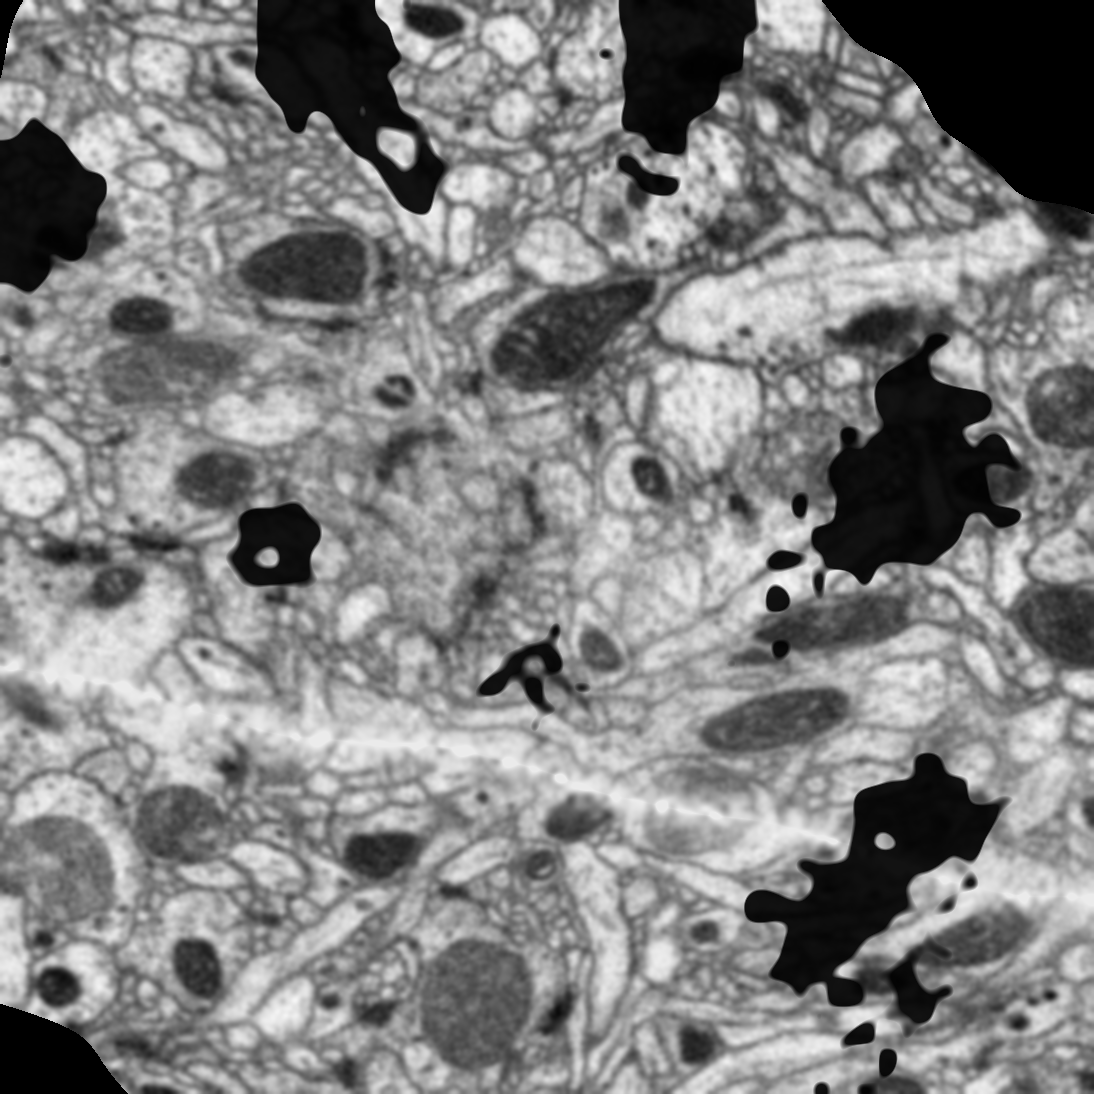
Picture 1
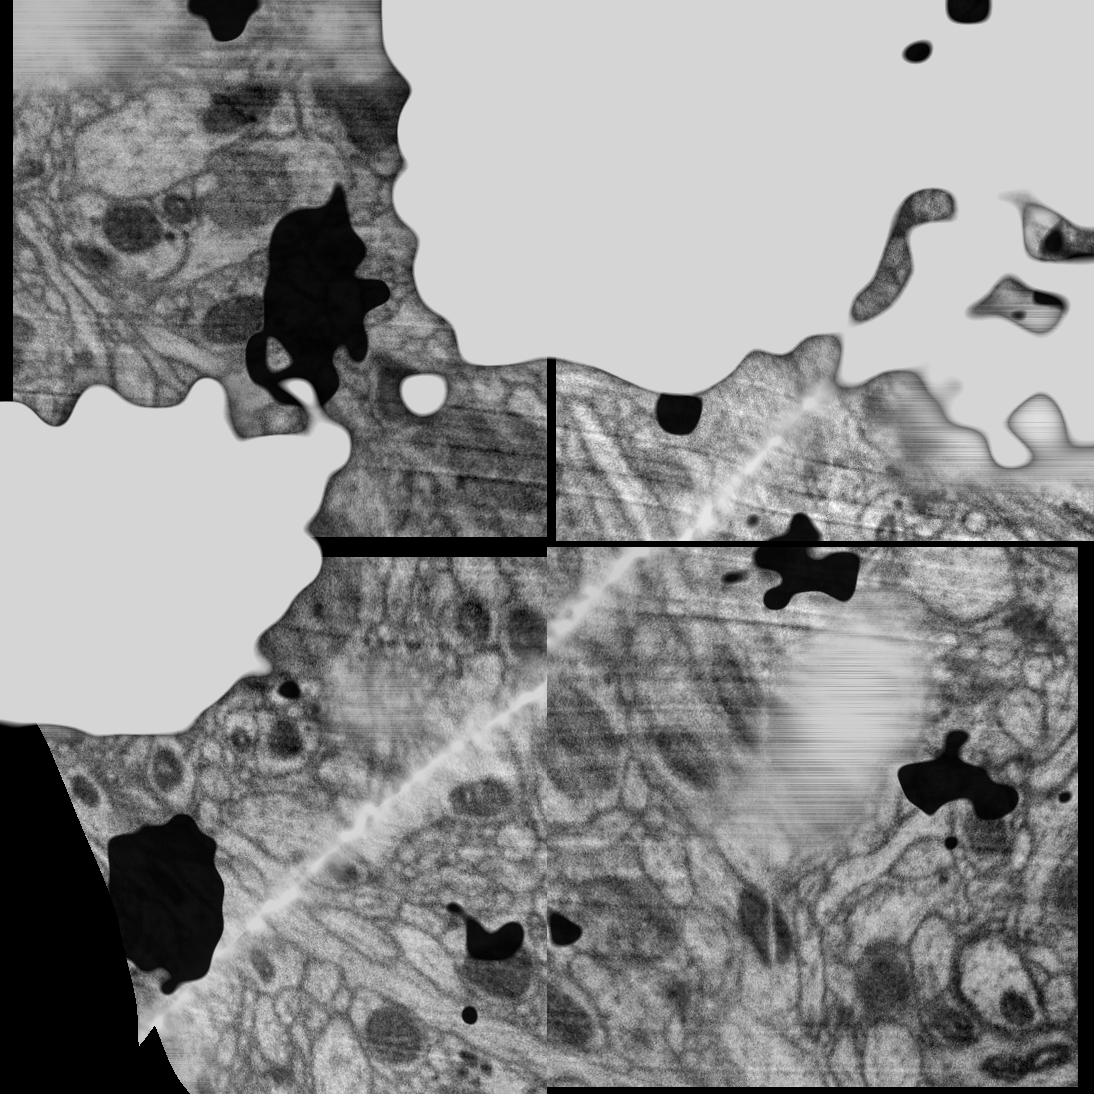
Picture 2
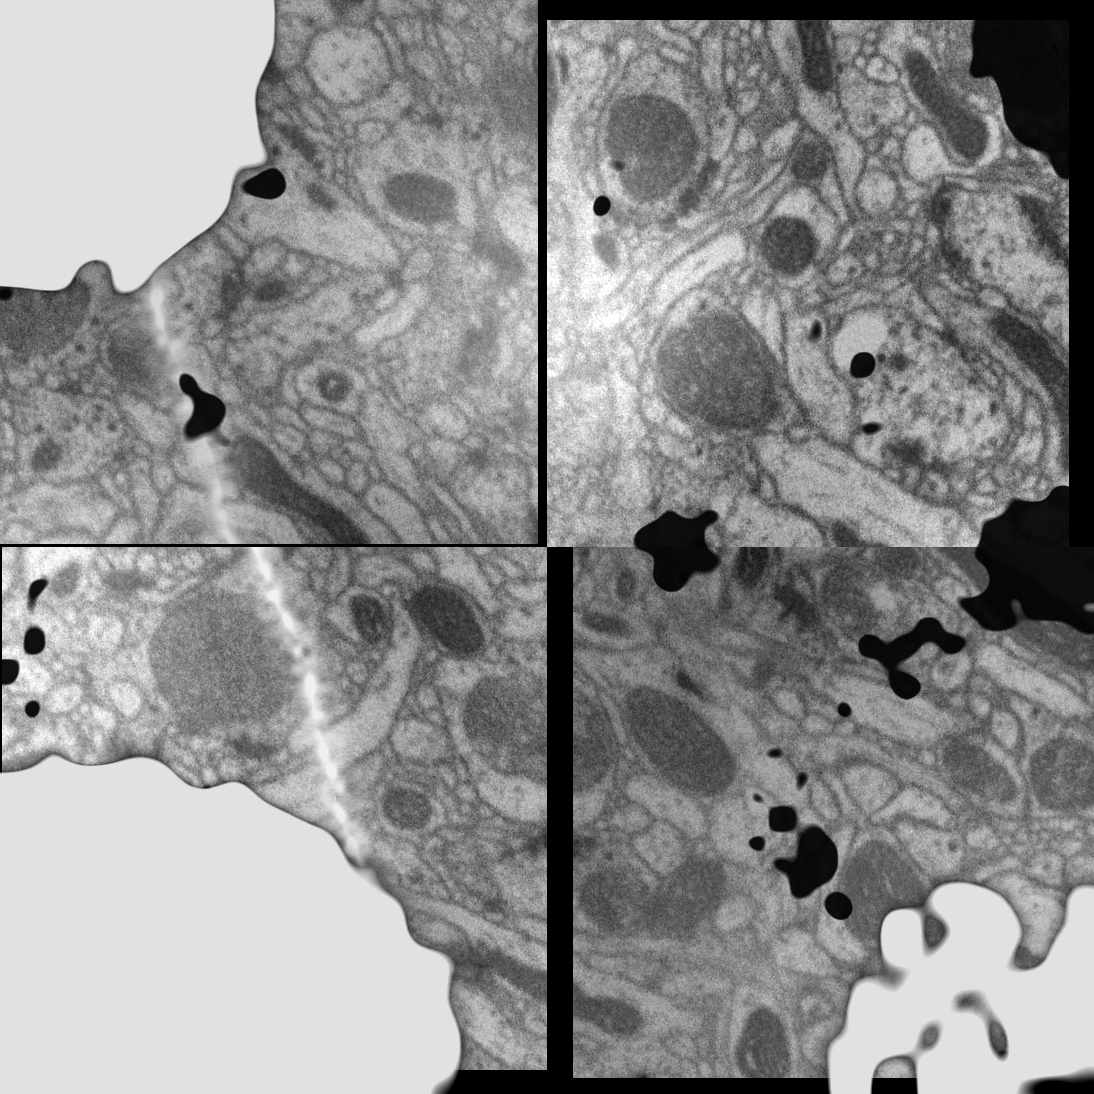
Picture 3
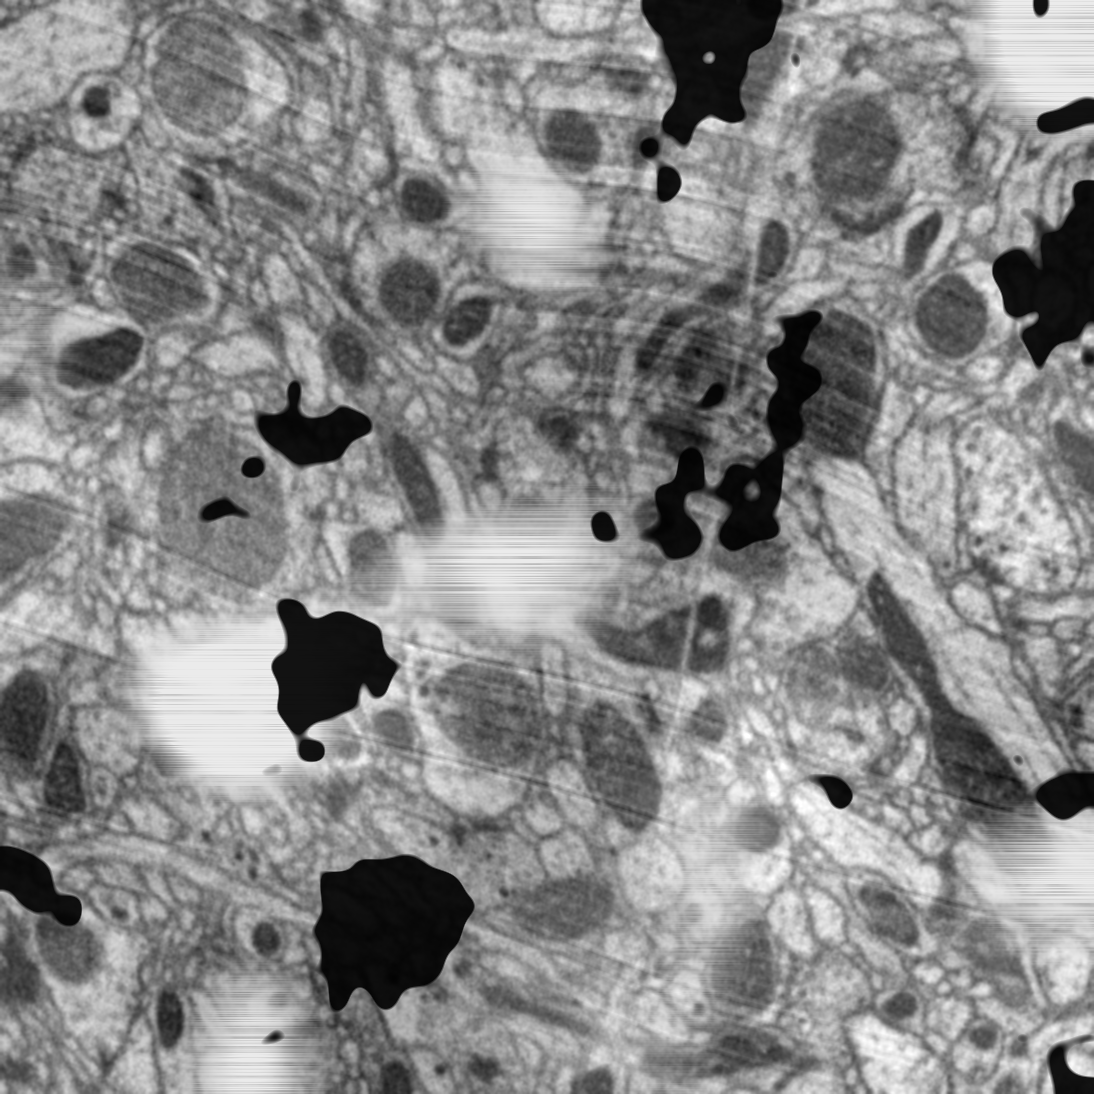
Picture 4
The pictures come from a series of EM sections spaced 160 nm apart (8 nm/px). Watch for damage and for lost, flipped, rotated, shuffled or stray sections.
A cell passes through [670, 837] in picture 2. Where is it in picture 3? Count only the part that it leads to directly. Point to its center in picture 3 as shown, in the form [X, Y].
[662, 849]

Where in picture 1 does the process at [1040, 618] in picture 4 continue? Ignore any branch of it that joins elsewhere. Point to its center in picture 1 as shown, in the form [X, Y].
[766, 116]

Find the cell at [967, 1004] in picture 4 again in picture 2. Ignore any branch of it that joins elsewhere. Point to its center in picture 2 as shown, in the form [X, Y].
[1059, 995]

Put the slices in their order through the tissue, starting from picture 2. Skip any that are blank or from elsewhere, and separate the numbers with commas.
2, 1, 3, 4

